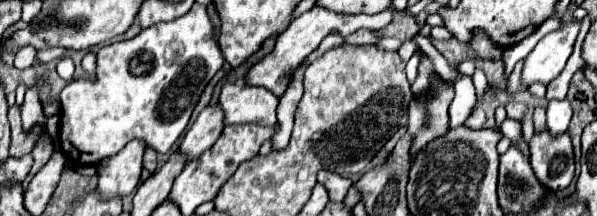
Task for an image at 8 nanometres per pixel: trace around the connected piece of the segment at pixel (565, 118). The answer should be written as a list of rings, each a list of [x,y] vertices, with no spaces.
[[[567,99],[549,101],[547,105],[547,131],[551,135],[563,135],[571,121],[571,105]]]

